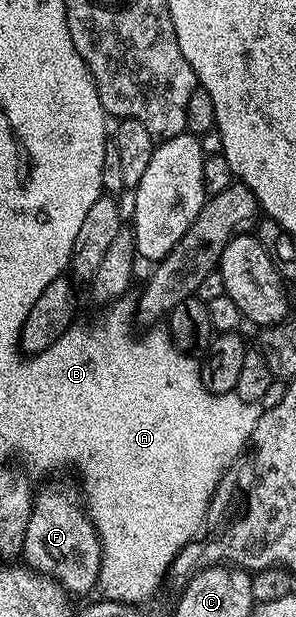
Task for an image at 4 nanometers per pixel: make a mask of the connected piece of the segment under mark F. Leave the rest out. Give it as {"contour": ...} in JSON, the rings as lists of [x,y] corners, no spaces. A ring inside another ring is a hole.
{"contour":[[[50,485],[47,489],[38,489],[34,495],[32,515],[28,519],[28,527],[24,535],[21,556],[25,564],[35,569],[37,573],[48,575],[54,581],[59,581],[67,593],[94,593],[98,584],[100,567],[102,566],[102,540],[98,537],[96,527],[90,522],[83,498],[77,488],[69,489],[66,485]]]}

